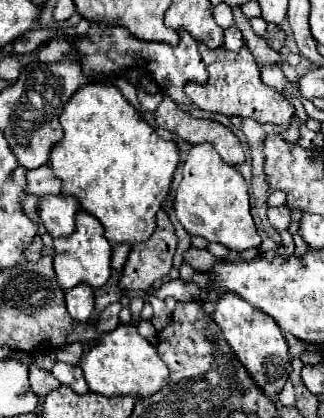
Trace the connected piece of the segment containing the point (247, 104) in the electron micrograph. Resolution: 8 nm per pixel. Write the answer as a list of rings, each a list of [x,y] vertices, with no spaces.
[[[199,44],[199,54],[209,70],[209,80],[205,84],[187,84],[185,94],[197,104],[201,110],[207,112],[219,112],[225,116],[241,116],[241,118],[253,118],[261,124],[275,124],[281,130],[287,130],[291,126],[293,118],[293,104],[285,100],[275,88],[263,84],[259,68],[247,50],[247,46],[241,48],[241,52],[231,52],[225,48],[211,50],[205,44]]]

